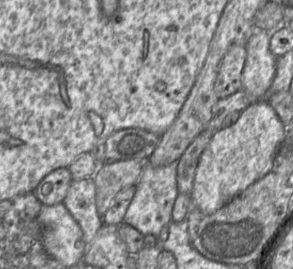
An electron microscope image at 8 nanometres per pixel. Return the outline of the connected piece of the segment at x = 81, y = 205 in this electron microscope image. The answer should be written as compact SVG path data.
M93 177L72 179L62 202L79 224L86 245L94 239L103 225L102 217L96 209L96 186Z

